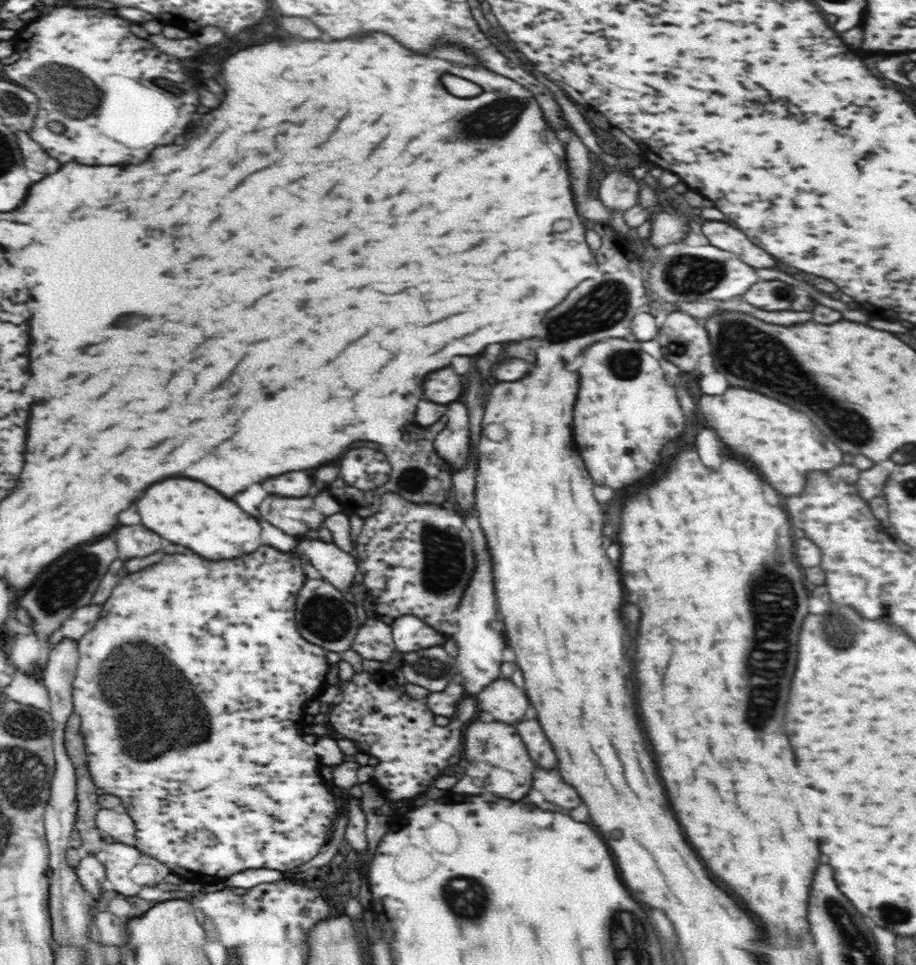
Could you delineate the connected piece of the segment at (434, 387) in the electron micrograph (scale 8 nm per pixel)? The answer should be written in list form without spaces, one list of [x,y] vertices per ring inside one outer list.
[[[452,366],[440,368],[436,370],[436,374],[432,374],[432,378],[424,380],[424,394],[430,396],[432,402],[440,404],[454,402],[462,394],[460,376],[452,370]]]

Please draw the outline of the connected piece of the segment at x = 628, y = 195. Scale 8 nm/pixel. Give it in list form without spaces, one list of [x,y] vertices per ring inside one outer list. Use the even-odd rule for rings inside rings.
[[[610,174],[602,178],[598,186],[598,198],[610,212],[624,213],[630,210],[637,204],[637,194],[636,184],[620,174]]]

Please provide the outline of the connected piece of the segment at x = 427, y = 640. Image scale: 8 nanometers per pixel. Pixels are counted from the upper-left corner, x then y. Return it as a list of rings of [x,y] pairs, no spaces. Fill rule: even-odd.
[[[404,616],[404,618],[393,620],[390,628],[394,638],[393,642],[396,642],[396,650],[402,653],[411,653],[414,650],[434,646],[434,644],[442,644],[444,638],[448,638],[448,635],[438,634],[426,622],[414,616]]]

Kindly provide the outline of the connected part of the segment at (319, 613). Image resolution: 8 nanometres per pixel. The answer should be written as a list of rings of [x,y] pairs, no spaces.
[[[322,578],[306,580],[304,586],[300,588],[298,598],[296,598],[296,626],[298,626],[298,632],[302,634],[302,638],[305,638],[308,642],[323,648],[325,652],[337,653],[346,652],[353,648],[357,629],[361,627],[356,606],[346,601],[344,594]]]

